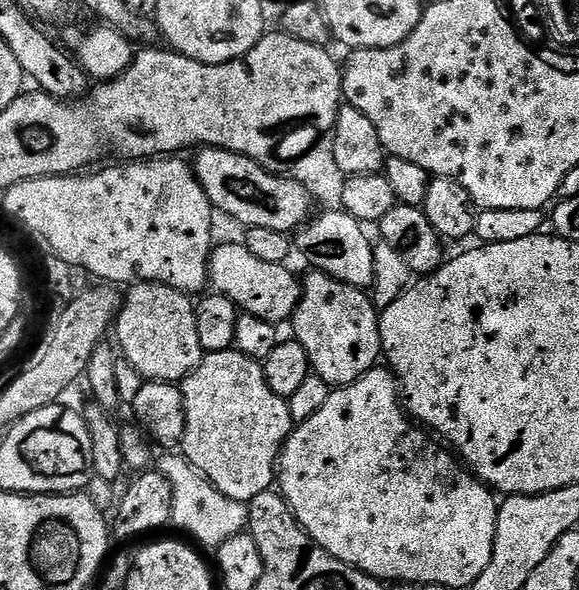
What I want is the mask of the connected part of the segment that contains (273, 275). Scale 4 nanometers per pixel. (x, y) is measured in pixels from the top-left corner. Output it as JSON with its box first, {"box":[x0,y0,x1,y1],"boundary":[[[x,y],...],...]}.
{"box":[209,242,303,324],"boundary":[[[226,242],[215,245],[210,256],[210,276],[209,285],[213,287],[219,294],[223,294],[228,300],[232,300],[237,304],[239,311],[256,316],[265,322],[273,322],[281,324],[282,321],[293,319],[294,310],[298,306],[298,302],[302,298],[303,283],[300,278],[290,271],[291,267],[286,264],[268,264],[258,257],[252,256],[252,252],[248,252],[248,248],[241,242]]]}

